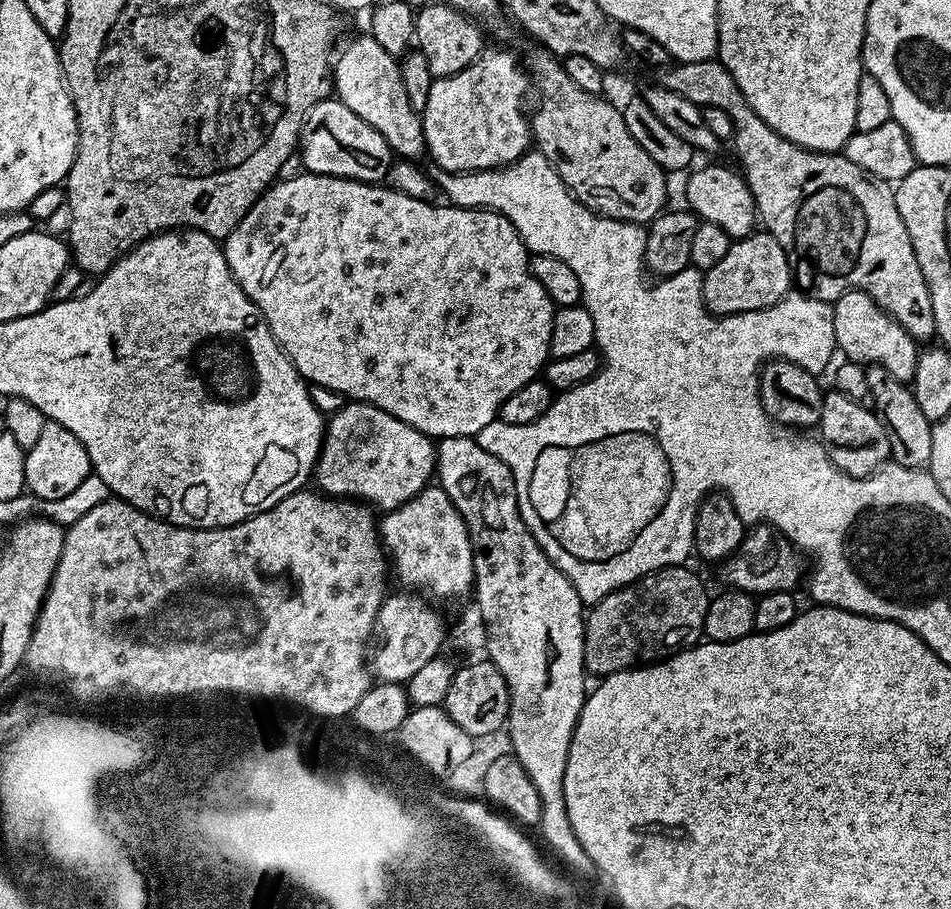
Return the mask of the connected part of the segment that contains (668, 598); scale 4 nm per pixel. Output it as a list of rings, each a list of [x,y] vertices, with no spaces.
[[[688,566],[660,568],[650,576],[643,576],[625,588],[616,588],[606,598],[591,605],[584,622],[584,667],[596,678],[612,676],[615,672],[627,672],[630,668],[647,666],[669,659],[685,648],[695,648],[704,636],[704,623],[710,592],[688,569]]]

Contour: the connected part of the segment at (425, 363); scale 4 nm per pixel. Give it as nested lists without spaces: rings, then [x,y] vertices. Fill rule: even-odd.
[[[305,171],[298,178],[280,180],[279,182],[273,183],[271,188],[267,188],[267,190],[255,200],[251,208],[249,208],[248,213],[242,218],[242,222],[238,222],[238,226],[226,237],[222,247],[228,268],[234,274],[238,286],[242,286],[244,293],[255,302],[257,310],[264,315],[264,320],[270,326],[274,338],[280,343],[280,348],[291,358],[292,365],[299,370],[305,381],[311,382],[318,387],[328,387],[332,391],[340,392],[341,395],[349,401],[372,404],[376,408],[386,410],[390,414],[394,414],[394,418],[398,418],[410,426],[414,426],[414,430],[418,430],[427,436],[433,438],[470,436],[475,438],[483,428],[490,426],[493,420],[497,419],[500,408],[506,402],[506,398],[510,398],[510,394],[514,394],[514,390],[522,390],[522,386],[526,386],[531,380],[537,379],[537,377],[541,375],[542,369],[547,365],[550,359],[548,347],[550,346],[550,330],[552,329],[554,305],[552,299],[546,294],[546,290],[542,290],[542,282],[538,282],[538,278],[534,278],[532,265],[530,263],[530,253],[528,249],[524,247],[518,230],[505,216],[501,216],[499,212],[485,210],[483,208],[457,208],[455,206],[445,206],[443,203],[441,204],[442,205],[440,205],[440,202],[429,202],[419,200],[418,198],[410,198],[406,194],[395,192],[393,188],[389,188],[380,182],[347,180],[341,176],[323,176],[322,174]]]

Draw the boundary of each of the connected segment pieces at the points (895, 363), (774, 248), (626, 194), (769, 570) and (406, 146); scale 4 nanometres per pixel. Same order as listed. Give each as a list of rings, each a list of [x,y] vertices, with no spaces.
[[[850,290],[834,301],[834,338],[836,348],[844,351],[849,361],[871,366],[881,364],[894,378],[911,382],[916,373],[917,341],[893,316],[889,316],[865,292]]]
[[[756,230],[750,236],[733,239],[726,258],[722,258],[722,262],[707,269],[703,273],[702,279],[704,281],[702,286],[704,305],[714,316],[733,316],[750,310],[769,308],[772,304],[777,304],[783,296],[787,296],[794,284],[792,264],[788,261],[786,250],[782,250],[782,246],[778,246],[778,238],[774,238],[772,233],[767,230]]]
[[[536,46],[533,47],[533,52],[528,56],[528,64],[526,60],[526,71],[530,77],[531,87],[536,92],[536,109],[530,112],[530,136],[534,141],[535,147],[551,164],[552,169],[562,178],[562,182],[568,187],[568,191],[576,197],[580,203],[585,204],[592,212],[599,212],[601,216],[609,216],[612,220],[629,220],[631,224],[647,226],[652,223],[655,216],[660,215],[665,211],[666,204],[664,199],[668,196],[668,180],[664,169],[658,166],[658,162],[654,162],[654,158],[650,158],[650,154],[646,154],[646,150],[642,150],[642,146],[638,146],[638,142],[634,142],[634,134],[630,134],[630,130],[626,130],[626,122],[624,121],[623,111],[619,107],[615,108],[610,101],[604,100],[603,95],[595,96],[594,94],[586,94],[586,90],[580,89],[573,80],[570,74],[566,74],[563,63],[552,53],[547,52],[545,48]]]
[[[770,524],[755,525],[740,543],[740,549],[723,561],[724,580],[729,589],[749,594],[792,592],[800,580],[802,556],[791,540],[784,539]]]
[[[370,34],[352,40],[344,49],[339,49],[334,60],[334,92],[362,122],[374,126],[389,148],[400,158],[424,156],[424,121],[421,113],[410,106],[406,88],[402,86],[402,74],[397,57],[386,54]]]

